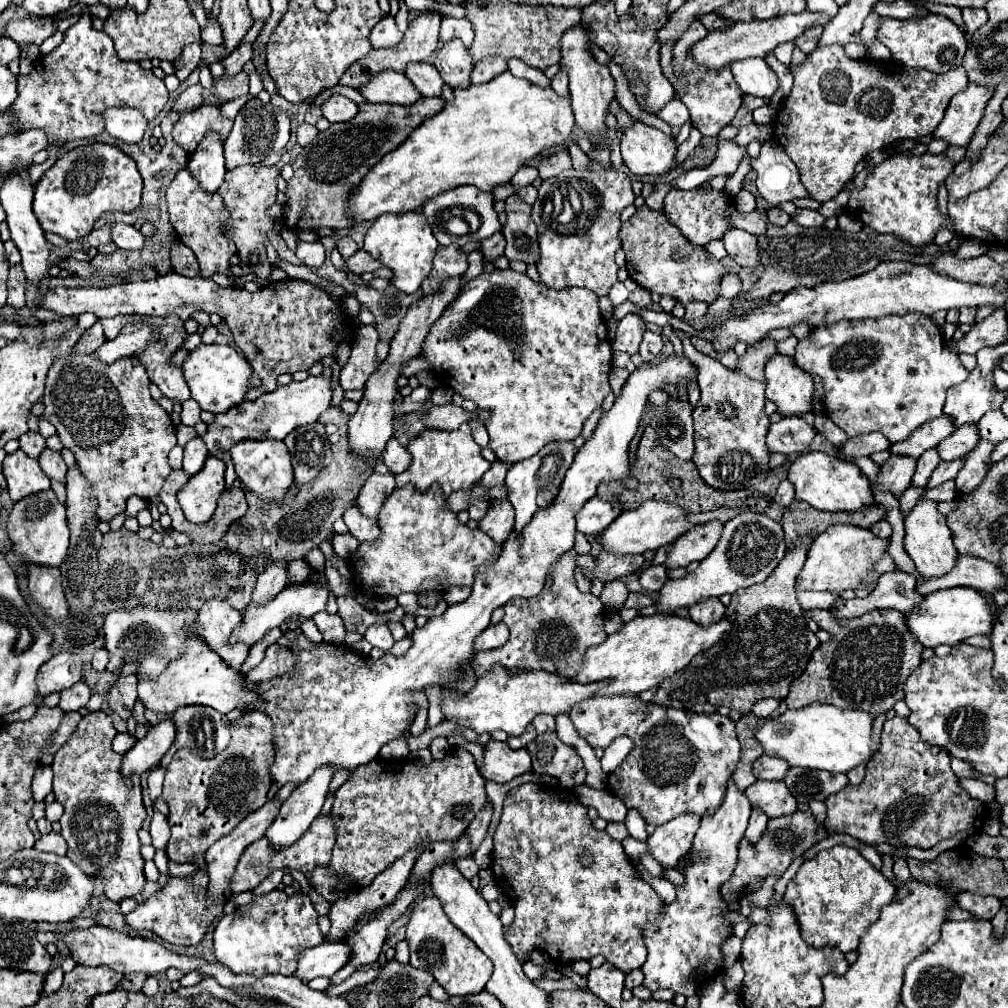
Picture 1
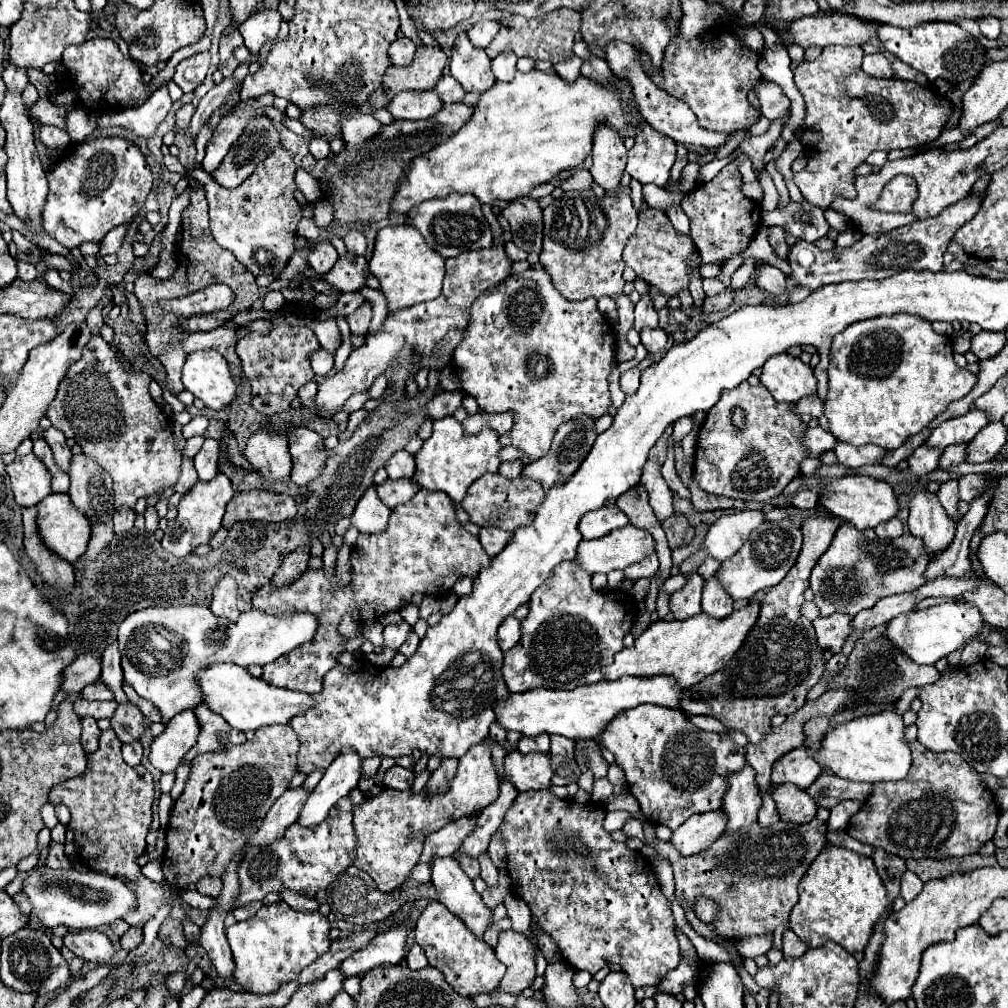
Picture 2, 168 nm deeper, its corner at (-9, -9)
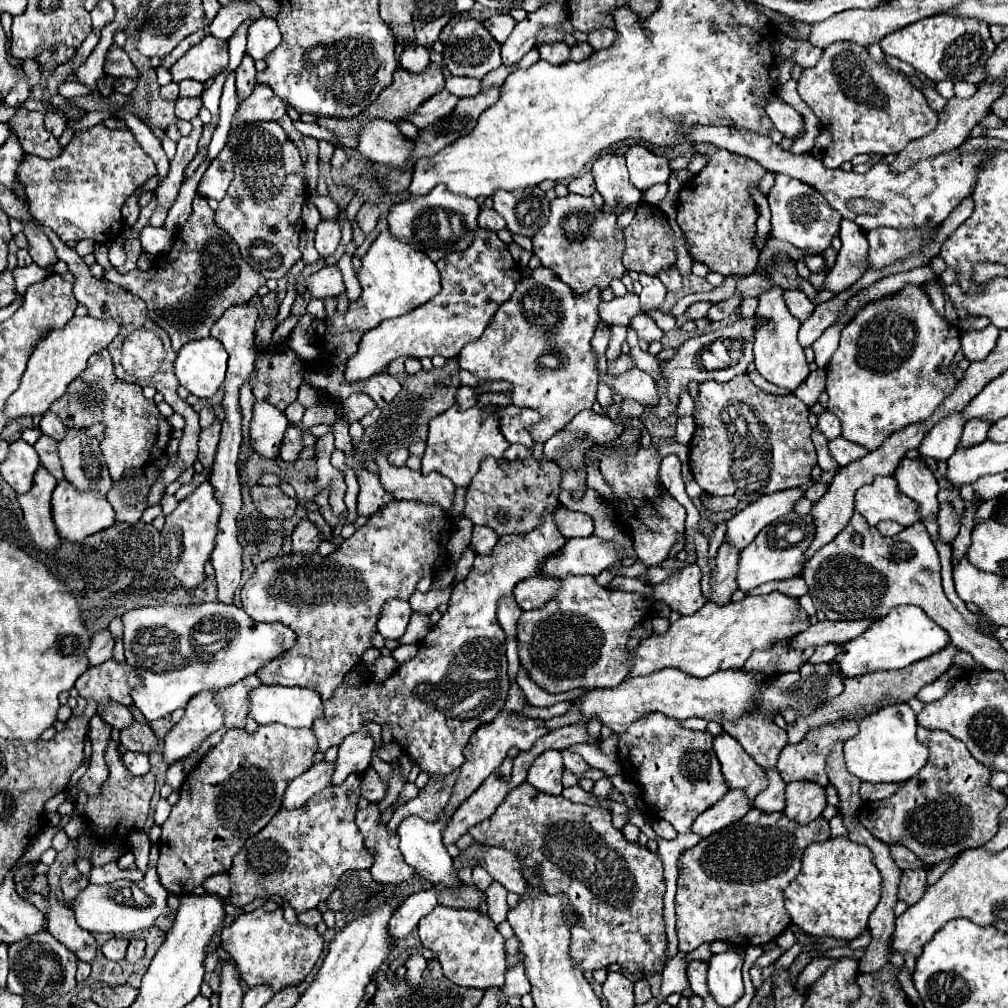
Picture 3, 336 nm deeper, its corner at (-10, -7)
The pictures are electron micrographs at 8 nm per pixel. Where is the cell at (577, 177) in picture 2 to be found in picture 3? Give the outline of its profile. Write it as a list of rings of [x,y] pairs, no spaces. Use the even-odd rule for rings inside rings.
[[[582,173],[580,177],[572,179],[572,181],[568,183],[568,191],[570,191],[570,193],[578,193],[578,195],[592,195],[592,193],[596,191],[592,173]]]

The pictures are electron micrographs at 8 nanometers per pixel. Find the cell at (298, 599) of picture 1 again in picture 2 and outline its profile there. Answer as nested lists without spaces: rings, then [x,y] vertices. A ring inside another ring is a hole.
[[[177,605],[177,607],[149,607],[149,609],[141,609],[141,611],[135,611],[131,615],[125,617],[125,621],[119,625],[119,647],[121,647],[121,667],[123,667],[123,675],[125,675],[125,681],[137,691],[139,697],[151,701],[159,713],[163,715],[163,719],[171,719],[175,717],[177,713],[185,711],[185,709],[193,709],[201,703],[201,689],[197,685],[197,679],[195,679],[195,673],[203,667],[209,667],[213,663],[235,663],[235,665],[241,665],[241,667],[249,667],[249,665],[267,665],[271,661],[275,661],[277,657],[293,651],[295,647],[299,647],[301,643],[307,643],[309,639],[313,639],[315,635],[315,629],[317,629],[317,617],[315,615],[309,615],[309,613],[301,613],[301,611],[289,611],[289,615],[269,615],[269,613],[263,613],[263,611],[257,611],[257,609],[251,609],[251,611],[245,611],[239,615],[239,621],[233,625],[225,619],[219,619],[215,617],[209,607],[205,605]]]

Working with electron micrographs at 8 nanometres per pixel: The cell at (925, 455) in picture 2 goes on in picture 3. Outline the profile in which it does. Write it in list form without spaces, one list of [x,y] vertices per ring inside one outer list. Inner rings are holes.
[[[958,411],[958,413],[952,413],[950,417],[942,419],[938,425],[934,425],[922,445],[918,447],[920,455],[928,455],[932,459],[948,459],[956,449],[958,449],[958,443],[960,443],[960,437],[962,437],[962,429],[966,425],[966,417],[962,417],[964,411]]]

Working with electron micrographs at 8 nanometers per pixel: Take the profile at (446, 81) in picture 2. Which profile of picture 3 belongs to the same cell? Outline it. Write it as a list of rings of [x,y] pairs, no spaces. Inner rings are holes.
[[[448,77],[446,79],[446,89],[458,97],[474,97],[480,93],[480,79],[470,79],[470,77]]]

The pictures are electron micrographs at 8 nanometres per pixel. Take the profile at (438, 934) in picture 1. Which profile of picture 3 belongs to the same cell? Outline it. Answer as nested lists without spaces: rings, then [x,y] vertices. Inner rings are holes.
[[[438,905],[430,915],[420,919],[418,935],[422,945],[436,953],[446,979],[452,983],[478,989],[504,985],[504,939],[488,915],[482,915],[476,909],[452,909]]]

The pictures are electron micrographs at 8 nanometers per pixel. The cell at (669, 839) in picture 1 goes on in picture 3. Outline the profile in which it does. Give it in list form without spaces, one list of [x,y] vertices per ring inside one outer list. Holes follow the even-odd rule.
[[[730,789],[718,803],[714,803],[708,811],[704,811],[692,825],[692,831],[700,837],[708,837],[730,823],[740,821],[752,809],[750,799],[742,789]]]

